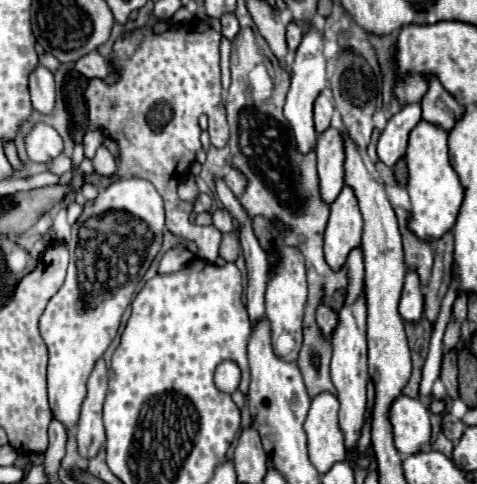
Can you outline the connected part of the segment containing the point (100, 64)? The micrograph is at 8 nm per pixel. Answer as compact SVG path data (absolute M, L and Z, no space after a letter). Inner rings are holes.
M92 51L92 53L86 53L84 57L80 57L80 61L76 61L76 69L86 75L88 79L92 77L100 77L104 79L108 75L108 63L106 59L100 55L100 51Z

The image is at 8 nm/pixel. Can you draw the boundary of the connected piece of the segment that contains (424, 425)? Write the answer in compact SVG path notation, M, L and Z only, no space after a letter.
M400 395L390 407L390 423L394 427L394 443L400 453L414 455L430 445L430 413L420 399Z

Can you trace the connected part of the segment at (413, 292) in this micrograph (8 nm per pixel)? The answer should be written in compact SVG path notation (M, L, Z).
M408 269L402 299L400 299L400 315L406 321L414 323L422 317L422 313L424 313L424 297L420 291L420 279L414 269Z

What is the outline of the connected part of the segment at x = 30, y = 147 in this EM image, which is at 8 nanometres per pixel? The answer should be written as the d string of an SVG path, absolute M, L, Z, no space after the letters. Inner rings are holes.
M38 121L28 135L24 137L26 141L26 151L28 157L32 161L40 161L40 163L48 163L52 157L58 157L62 153L62 139L56 133L56 129L52 129L50 125Z

